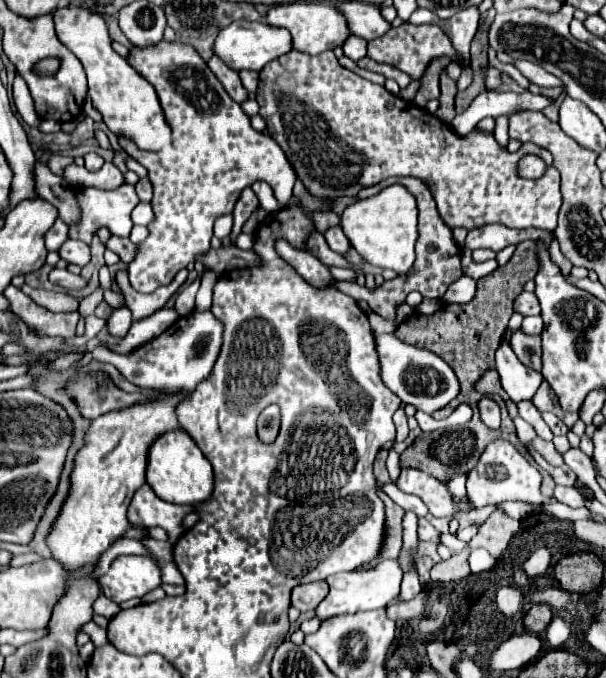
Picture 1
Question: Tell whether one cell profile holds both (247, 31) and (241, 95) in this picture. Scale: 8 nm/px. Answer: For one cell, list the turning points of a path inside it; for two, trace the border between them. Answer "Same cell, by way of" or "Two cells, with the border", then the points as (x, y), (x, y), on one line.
Two cells, with the border (213, 55), (216, 55), (226, 63), (226, 66), (239, 73)

